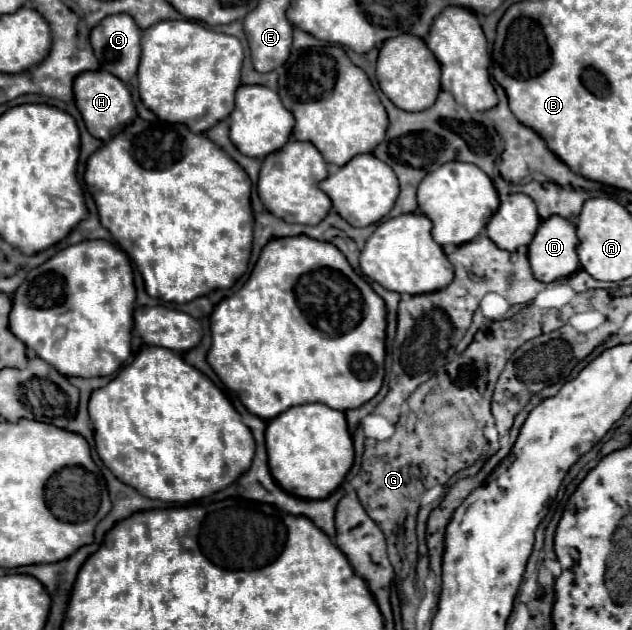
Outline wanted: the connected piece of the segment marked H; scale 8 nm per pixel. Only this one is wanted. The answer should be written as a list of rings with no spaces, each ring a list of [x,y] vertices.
[[[103,69],[77,75],[73,83],[73,93],[75,93],[77,109],[81,111],[83,121],[87,125],[87,131],[101,141],[109,141],[121,125],[127,125],[137,117],[127,85],[119,77],[113,77],[111,73],[105,73]]]

